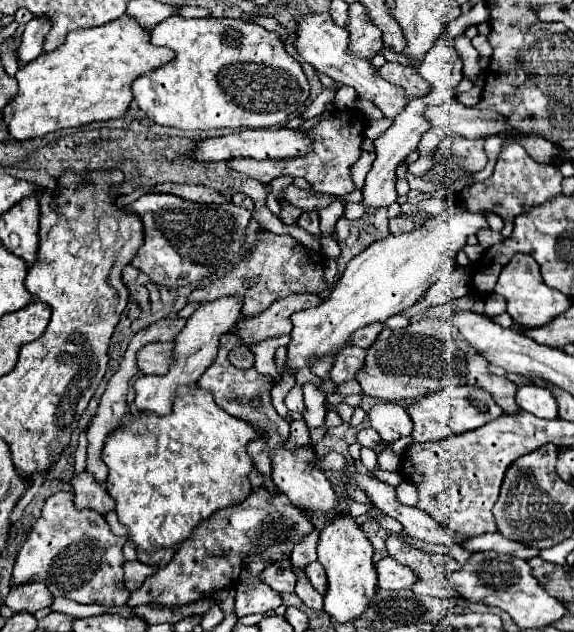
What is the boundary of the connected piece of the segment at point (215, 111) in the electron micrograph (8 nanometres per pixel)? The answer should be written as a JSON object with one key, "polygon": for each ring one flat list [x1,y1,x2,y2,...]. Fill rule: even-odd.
{"polygon":[[174,16,168,18,160,24,156,24,154,28,150,28,150,42,156,46,168,46,176,52,176,58,158,68,152,70,144,76,140,76,138,80,134,80,132,88,134,88,134,100,138,104,138,108,156,124,160,126,172,126,172,128,182,128,182,130,214,130,214,128,270,128,270,126,282,126,282,122,290,116,290,112,298,112,304,106,304,100,308,98,310,86,308,80,302,72,302,66,284,50,284,44,280,40,278,34,264,30,262,26,258,26,252,20,236,20,236,18,184,18,184,16]]}

